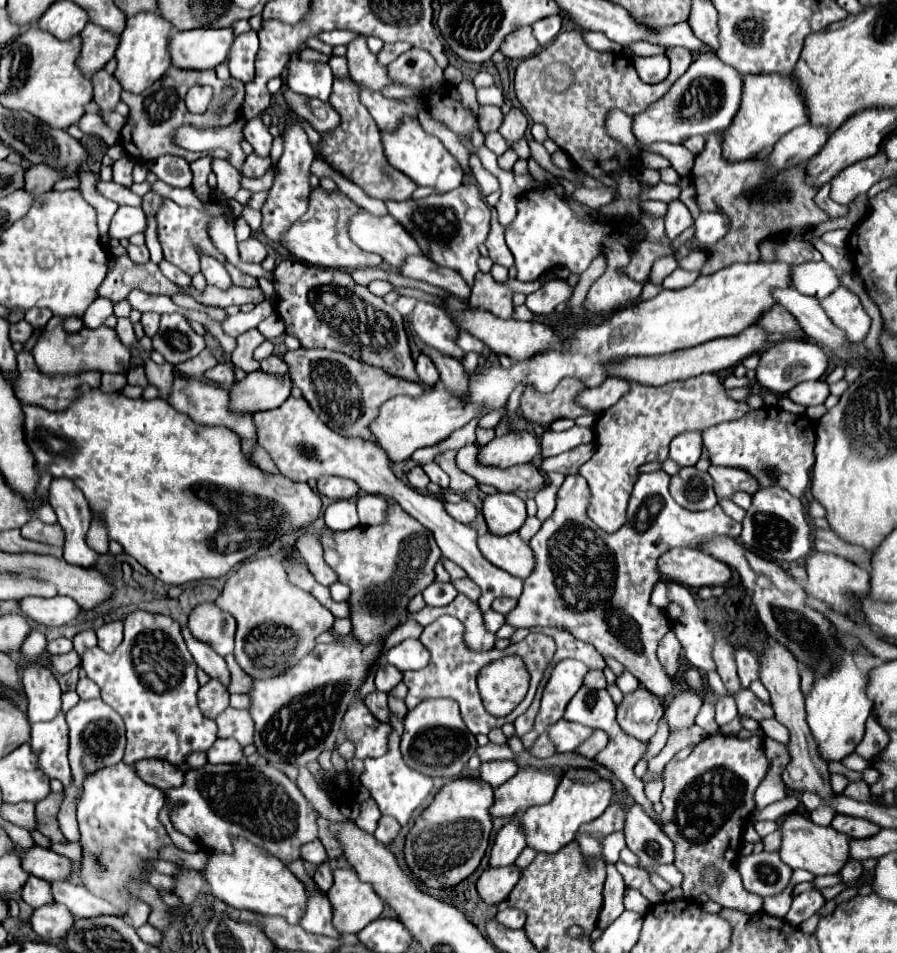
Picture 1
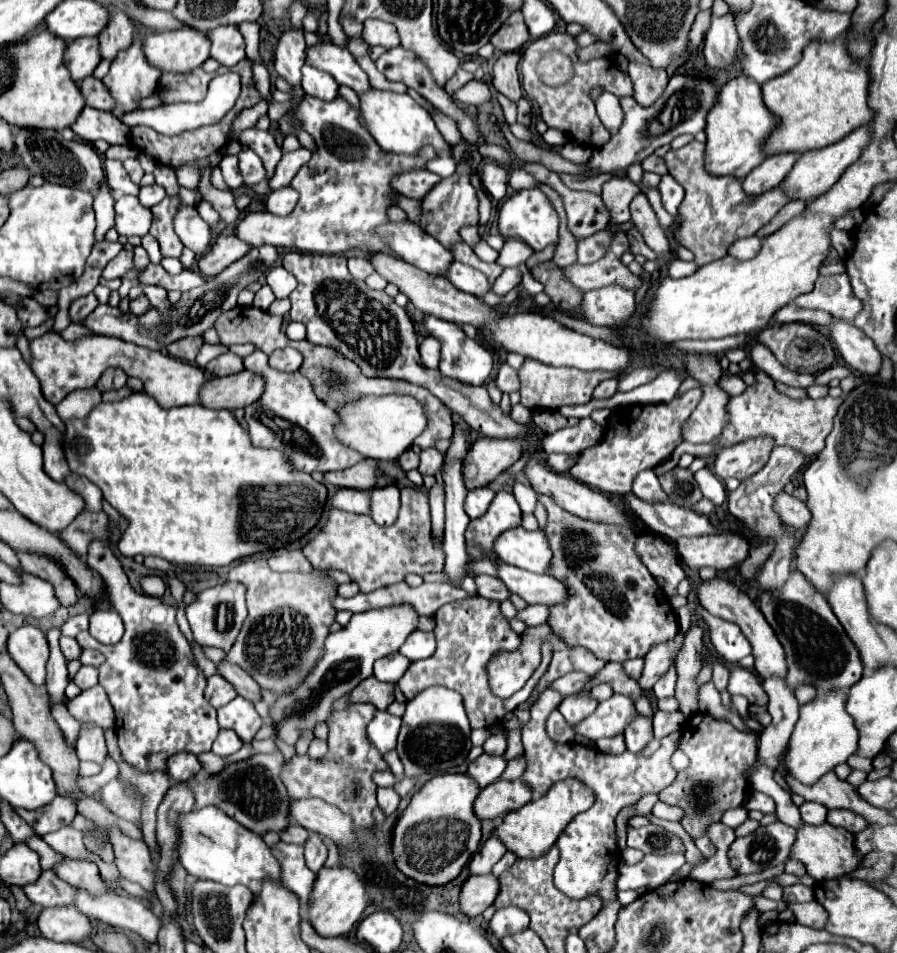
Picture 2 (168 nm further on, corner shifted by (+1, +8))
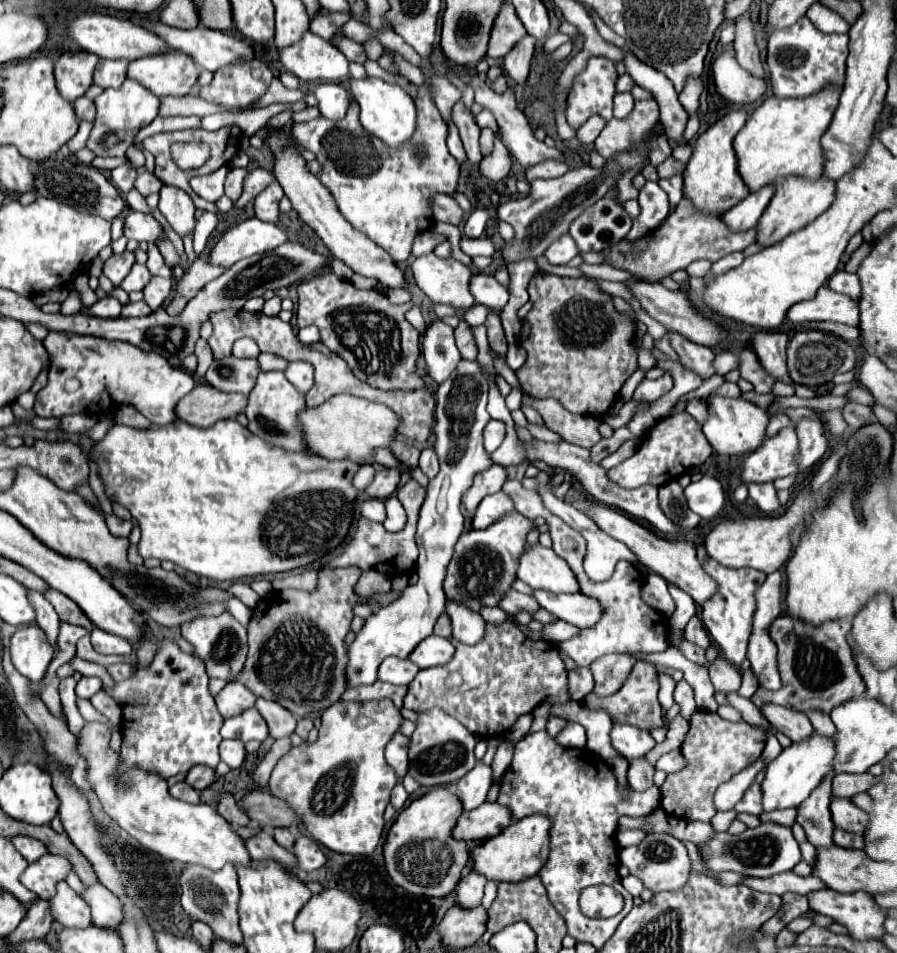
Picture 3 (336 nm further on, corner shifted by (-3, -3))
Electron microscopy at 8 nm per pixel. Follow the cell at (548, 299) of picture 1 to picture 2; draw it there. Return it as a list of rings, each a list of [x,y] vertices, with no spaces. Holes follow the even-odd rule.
[[[620,230],[614,236],[612,246],[608,248],[608,252],[602,260],[598,260],[594,264],[588,264],[588,266],[582,266],[582,264],[568,266],[568,268],[564,268],[564,274],[576,288],[580,288],[584,292],[604,288],[608,284],[620,284],[628,290],[638,290],[642,286],[642,276],[632,274],[620,262],[622,252],[626,252],[626,250],[628,250],[628,238]]]

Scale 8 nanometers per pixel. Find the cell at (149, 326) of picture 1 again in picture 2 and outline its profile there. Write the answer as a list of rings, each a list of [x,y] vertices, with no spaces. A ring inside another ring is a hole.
[[[144,294],[130,300],[130,312],[132,314],[144,314],[144,312],[148,312],[148,308],[150,308],[150,300]]]

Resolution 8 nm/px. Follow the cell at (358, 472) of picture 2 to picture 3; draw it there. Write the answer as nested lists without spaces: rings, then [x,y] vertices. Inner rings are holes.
[[[380,469],[380,471],[374,473],[372,483],[364,491],[368,493],[368,497],[388,499],[396,491],[398,481],[400,481],[400,471],[398,469]]]

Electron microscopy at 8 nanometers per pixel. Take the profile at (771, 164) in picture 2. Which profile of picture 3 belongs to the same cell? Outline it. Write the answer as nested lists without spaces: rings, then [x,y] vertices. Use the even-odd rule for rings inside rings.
[[[774,183],[750,193],[744,201],[740,201],[738,205],[734,205],[724,213],[724,221],[728,223],[728,227],[732,227],[732,231],[746,231],[756,227],[774,193],[776,193]]]

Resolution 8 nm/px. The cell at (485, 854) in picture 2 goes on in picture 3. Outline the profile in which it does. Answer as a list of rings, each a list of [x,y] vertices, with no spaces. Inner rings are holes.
[[[470,871],[466,877],[460,879],[458,887],[456,887],[456,903],[462,907],[476,907],[480,905],[482,897],[484,897],[484,885],[488,883],[488,879],[484,879],[484,875],[480,875],[478,871]]]

